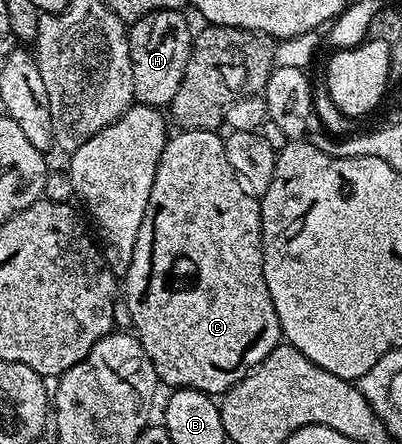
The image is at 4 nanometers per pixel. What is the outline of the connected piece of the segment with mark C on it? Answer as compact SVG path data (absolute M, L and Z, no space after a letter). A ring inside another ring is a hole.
M181 129L168 138L162 157L155 171L154 183L151 184L150 201L138 238L135 239L134 254L131 255L130 270L123 278L123 305L129 308L129 317L133 320L132 328L141 340L143 351L151 359L157 372L158 382L169 384L173 389L198 389L210 395L224 395L232 385L237 385L249 376L257 366L271 355L271 351L282 344L283 334L275 303L271 303L271 291L267 291L267 279L263 275L263 251L261 250L261 202L258 198L247 195L239 187L231 163L227 163L225 137L211 129Z

